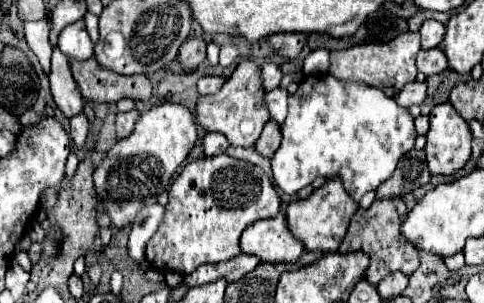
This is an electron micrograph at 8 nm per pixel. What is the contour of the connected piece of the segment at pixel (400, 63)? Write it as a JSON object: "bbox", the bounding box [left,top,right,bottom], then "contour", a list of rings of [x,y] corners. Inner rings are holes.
{"bbox":[329,31,421,97],"contour":[[[407,31],[389,43],[369,43],[369,45],[355,45],[343,51],[331,51],[329,73],[341,81],[361,81],[373,85],[383,93],[387,93],[389,97],[395,97],[407,83],[415,81],[417,77],[415,57],[419,51],[421,51],[419,33]]]}

